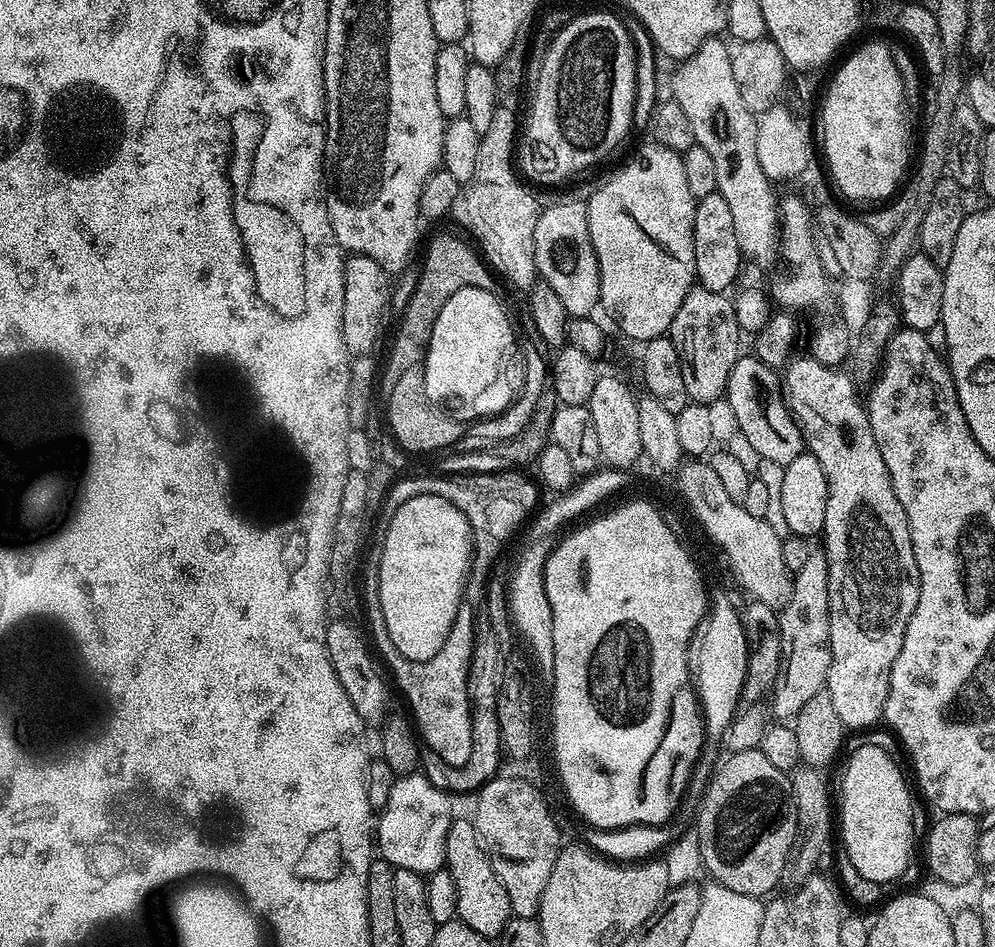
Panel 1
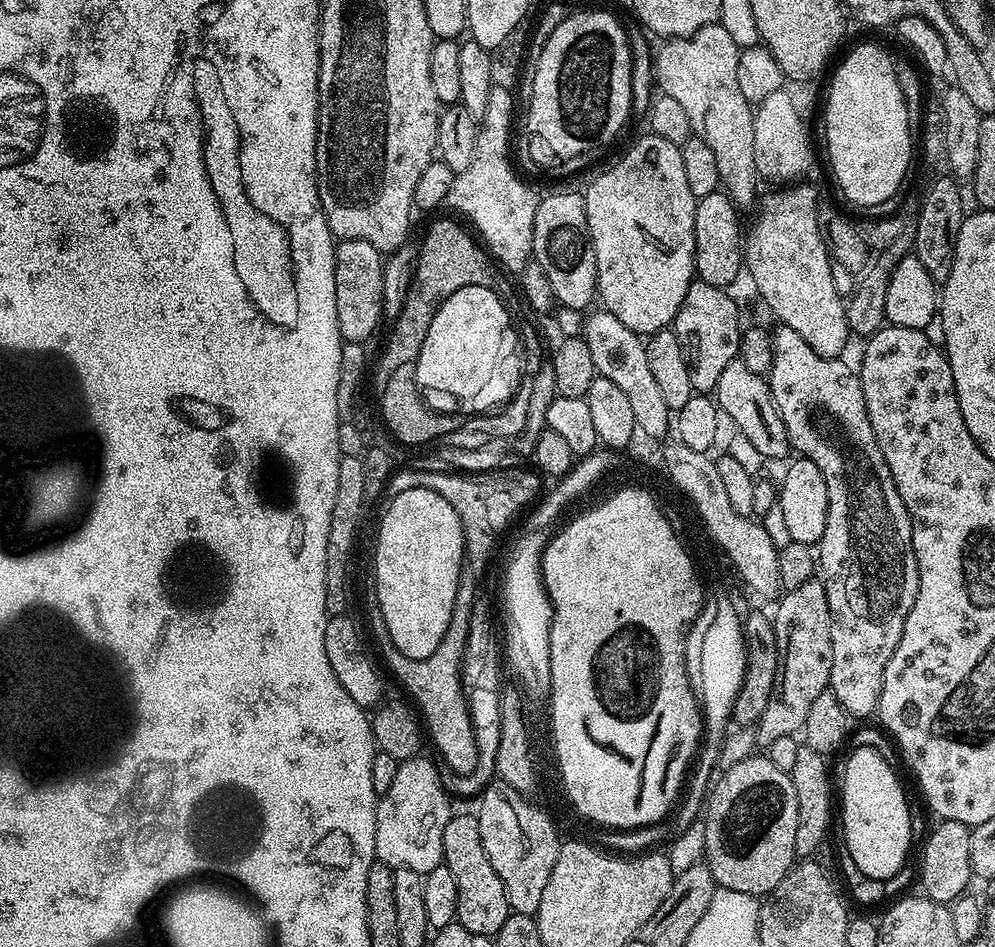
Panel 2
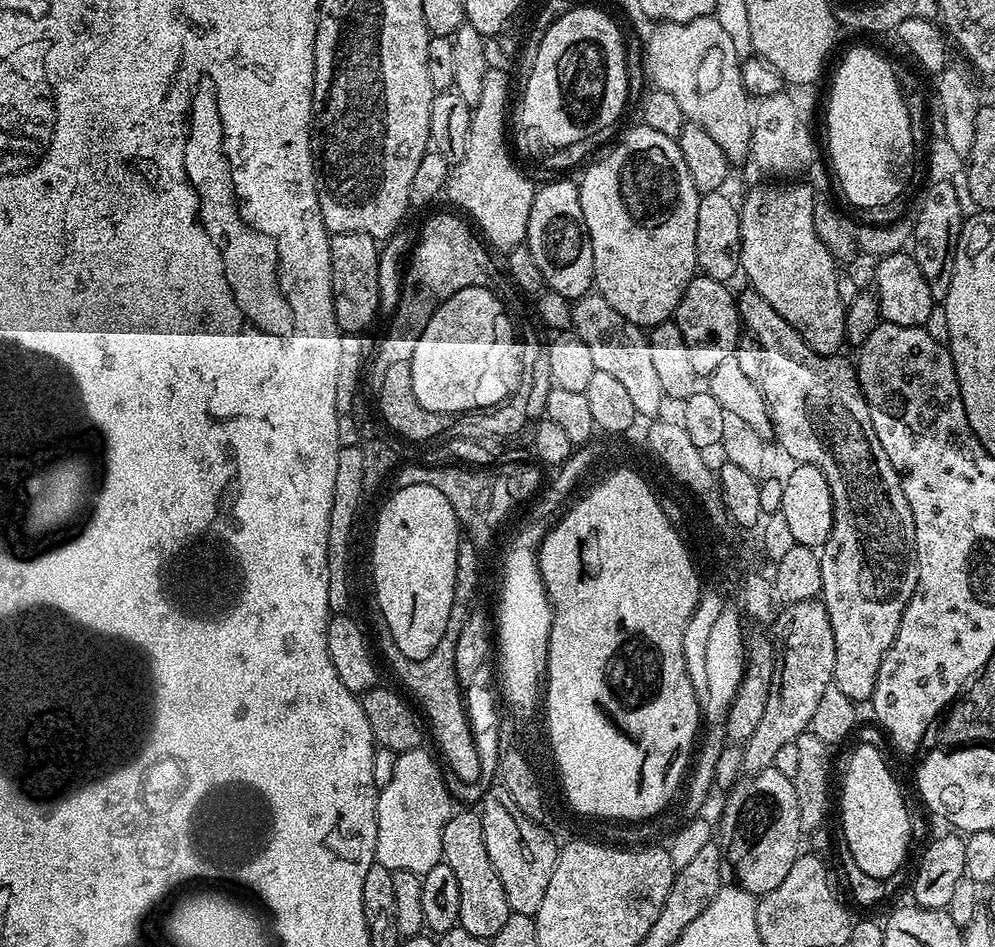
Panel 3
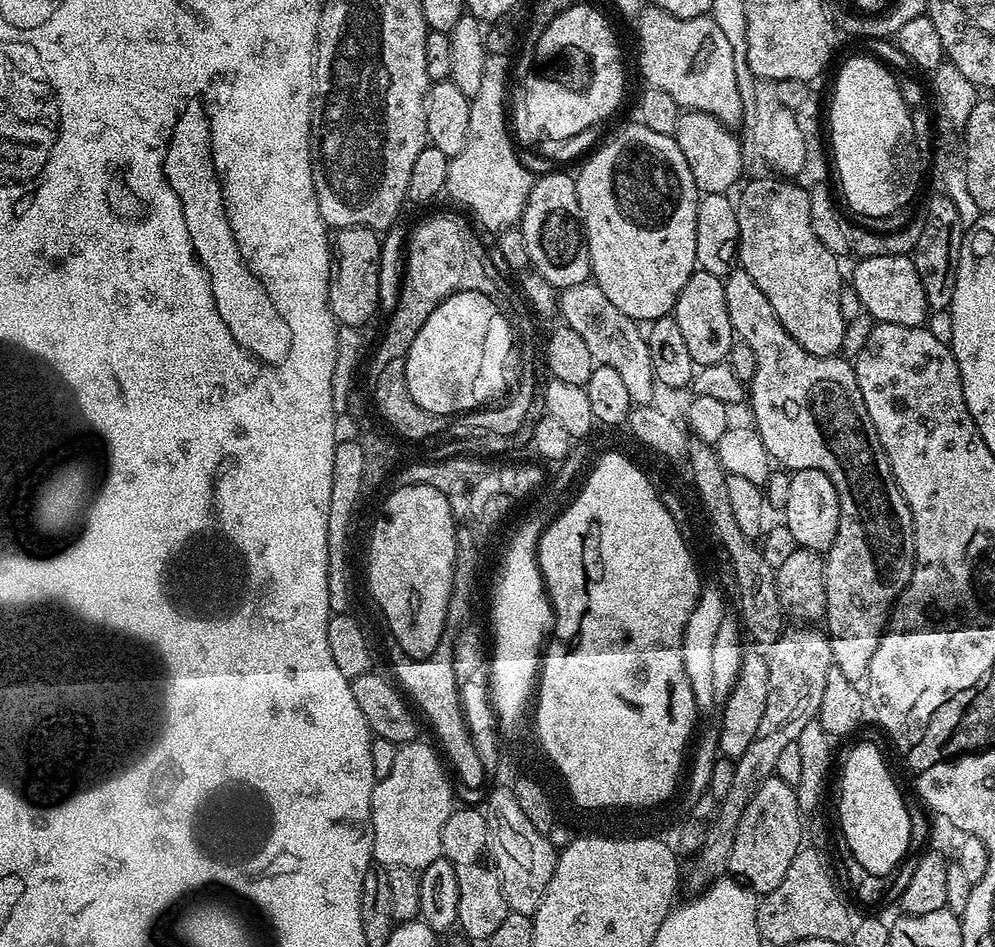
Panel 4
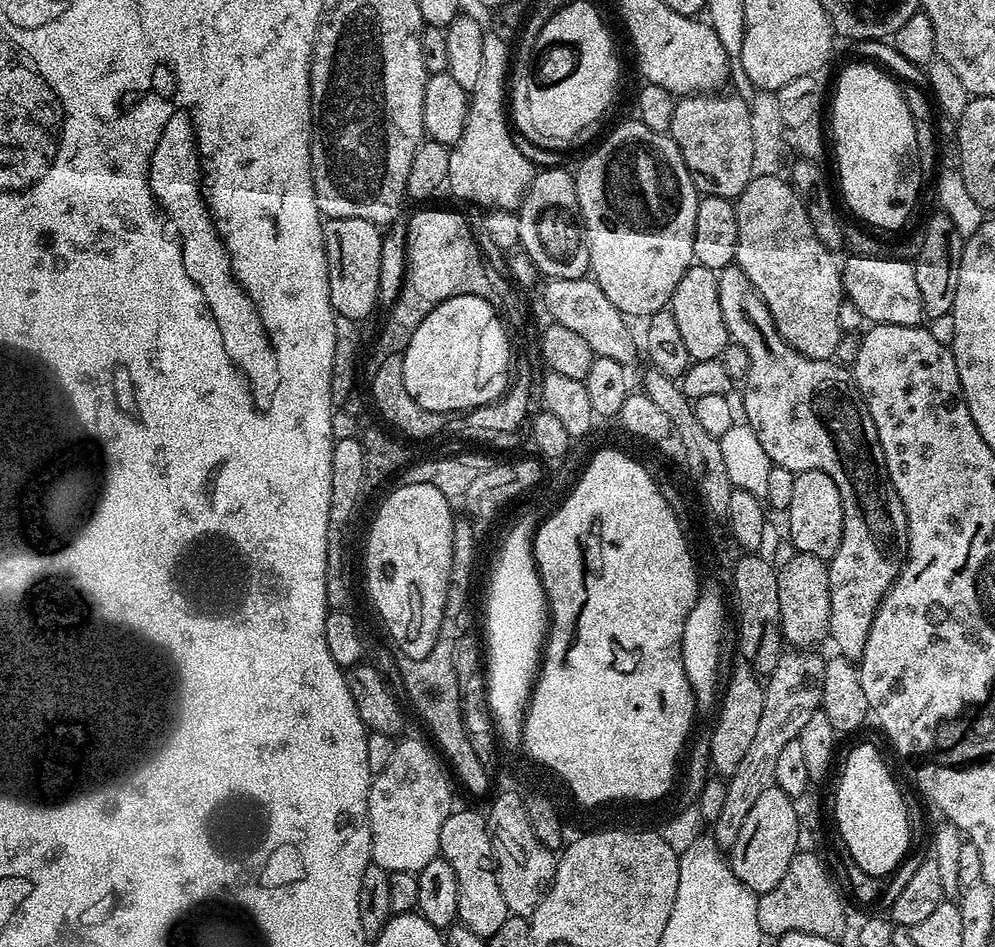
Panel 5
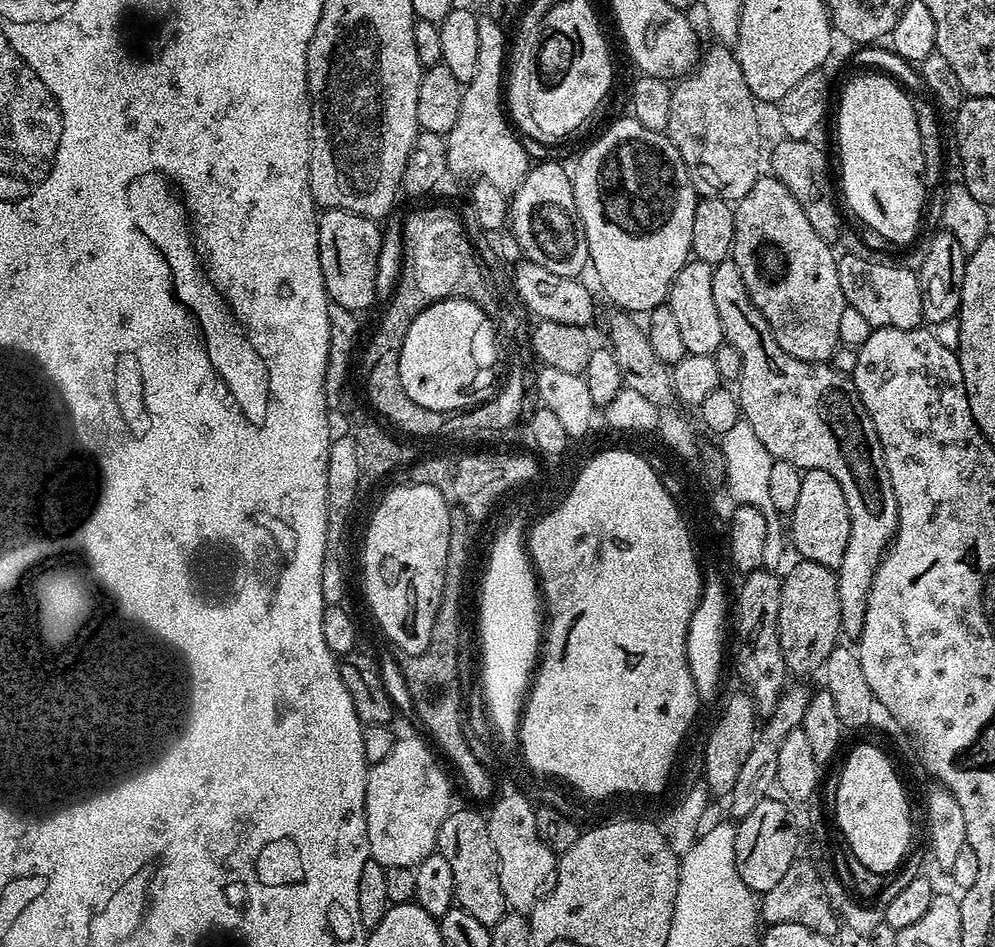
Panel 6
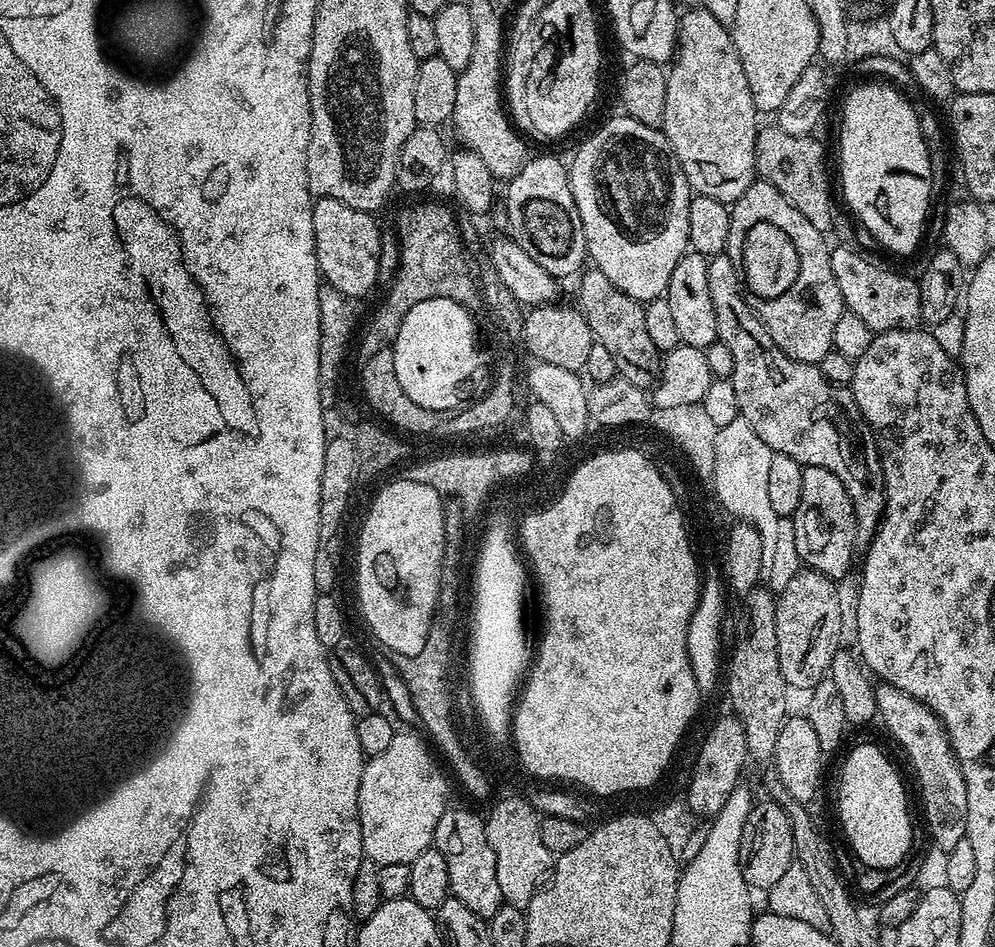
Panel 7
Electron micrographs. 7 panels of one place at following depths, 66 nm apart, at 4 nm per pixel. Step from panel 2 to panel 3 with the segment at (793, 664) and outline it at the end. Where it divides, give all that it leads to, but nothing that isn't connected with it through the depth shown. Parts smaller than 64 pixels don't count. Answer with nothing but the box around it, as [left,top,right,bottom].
[742,599,834,774]

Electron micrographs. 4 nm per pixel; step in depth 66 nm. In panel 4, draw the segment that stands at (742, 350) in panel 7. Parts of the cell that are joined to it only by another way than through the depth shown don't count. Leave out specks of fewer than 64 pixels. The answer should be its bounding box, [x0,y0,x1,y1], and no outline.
[723,268,916,681]

